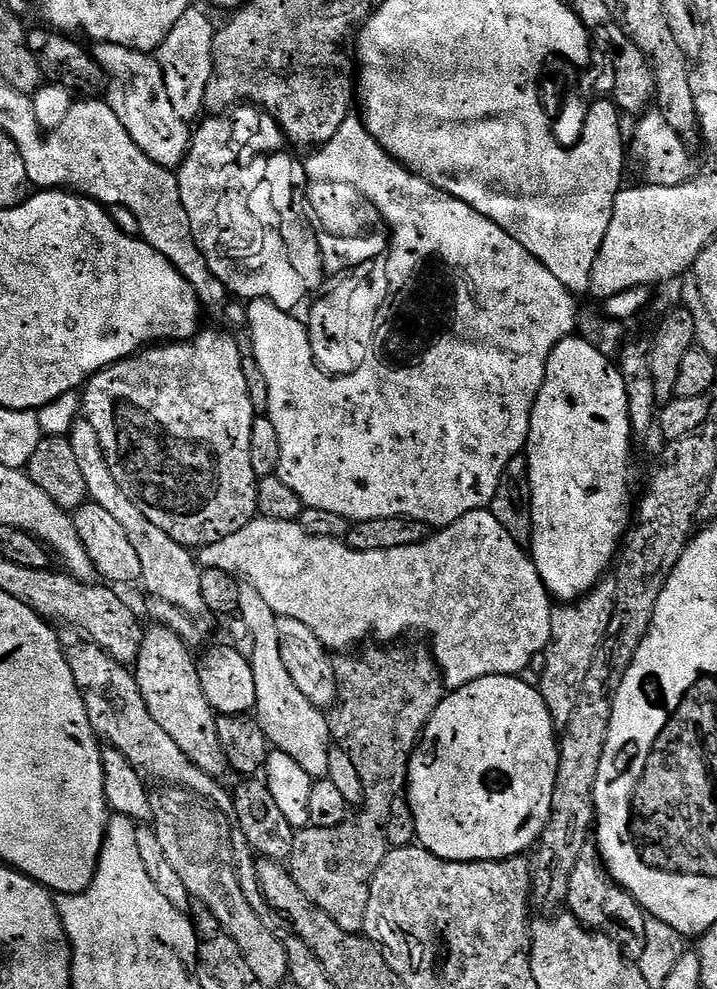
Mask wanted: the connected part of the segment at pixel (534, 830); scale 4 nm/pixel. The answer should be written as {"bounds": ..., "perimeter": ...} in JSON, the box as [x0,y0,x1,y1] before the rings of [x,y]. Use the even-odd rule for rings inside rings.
{"bounds":[406,676,560,860],"perimeter":[[[483,676],[466,686],[449,691],[444,700],[434,710],[430,722],[424,727],[424,734],[420,737],[412,760],[408,763],[408,783],[406,785],[406,799],[412,807],[414,822],[416,823],[416,838],[419,847],[427,852],[433,852],[443,860],[508,860],[511,856],[523,856],[531,853],[537,847],[540,835],[548,824],[552,813],[552,799],[554,786],[558,774],[560,761],[560,745],[558,743],[558,728],[552,723],[550,710],[546,710],[546,702],[542,698],[539,687],[527,684],[514,676]]]}

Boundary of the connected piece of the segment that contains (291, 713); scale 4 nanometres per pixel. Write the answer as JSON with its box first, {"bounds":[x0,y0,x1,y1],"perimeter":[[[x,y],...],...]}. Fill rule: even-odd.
{"bounds":[239,586,334,778],"perimeter":[[[247,586],[240,589],[239,619],[246,622],[250,630],[250,638],[254,638],[254,646],[250,653],[252,663],[256,704],[254,707],[254,719],[266,734],[269,745],[275,751],[282,754],[290,754],[306,774],[313,778],[324,778],[328,774],[328,749],[333,747],[334,741],[328,729],[327,715],[321,709],[315,708],[298,690],[294,678],[286,670],[286,662],[282,662],[282,650],[278,638],[278,617],[258,590]]]}

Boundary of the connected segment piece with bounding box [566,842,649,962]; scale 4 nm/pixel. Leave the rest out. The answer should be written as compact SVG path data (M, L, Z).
M588 843L582 854L578 854L578 862L574 862L566 908L585 928L611 938L627 959L638 962L642 958L642 950L646 947L646 922L649 917L640 903L621 884L613 880L595 843Z

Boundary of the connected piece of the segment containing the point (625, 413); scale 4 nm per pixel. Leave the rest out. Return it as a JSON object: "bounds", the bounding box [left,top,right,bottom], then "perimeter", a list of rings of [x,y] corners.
{"bounds":[526,334,634,602],"perimeter":[[[578,334],[567,336],[550,354],[546,362],[546,374],[536,396],[536,401],[530,414],[530,430],[526,455],[530,470],[530,494],[532,495],[532,542],[530,555],[542,582],[546,586],[549,596],[556,602],[571,602],[585,596],[592,587],[604,579],[606,573],[613,567],[618,553],[622,548],[622,541],[630,530],[634,520],[634,496],[632,500],[632,419],[626,398],[626,382],[622,378],[619,367],[609,357],[603,356],[590,342],[586,342]]]}

